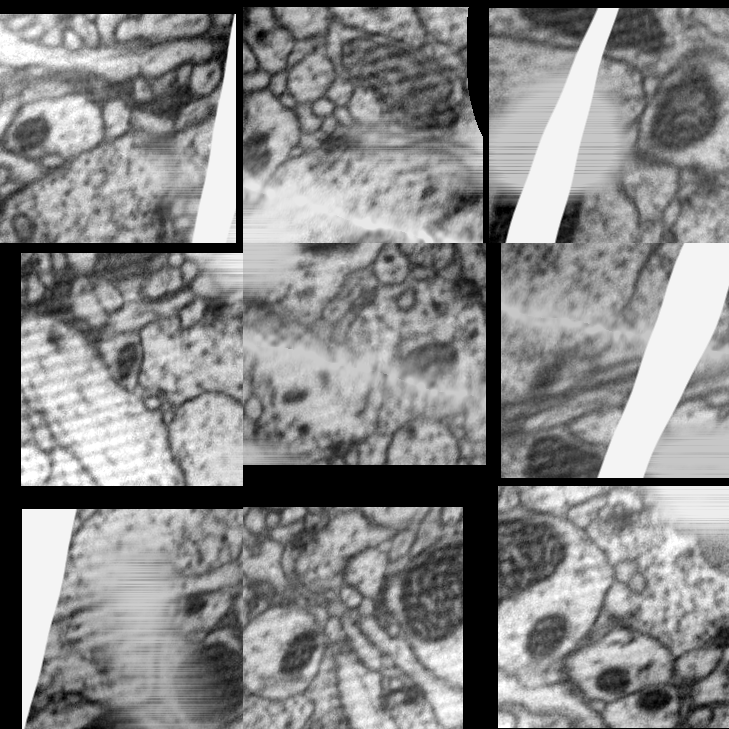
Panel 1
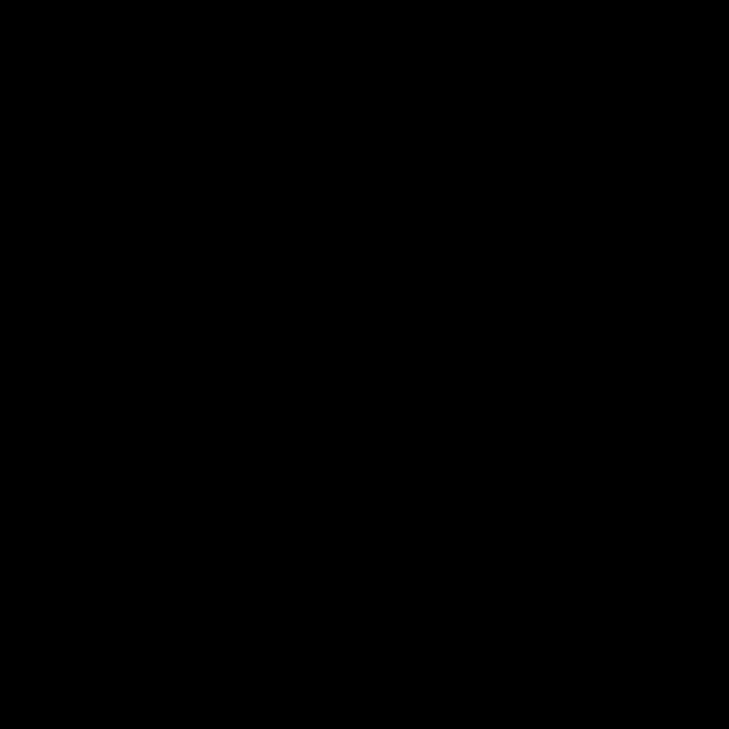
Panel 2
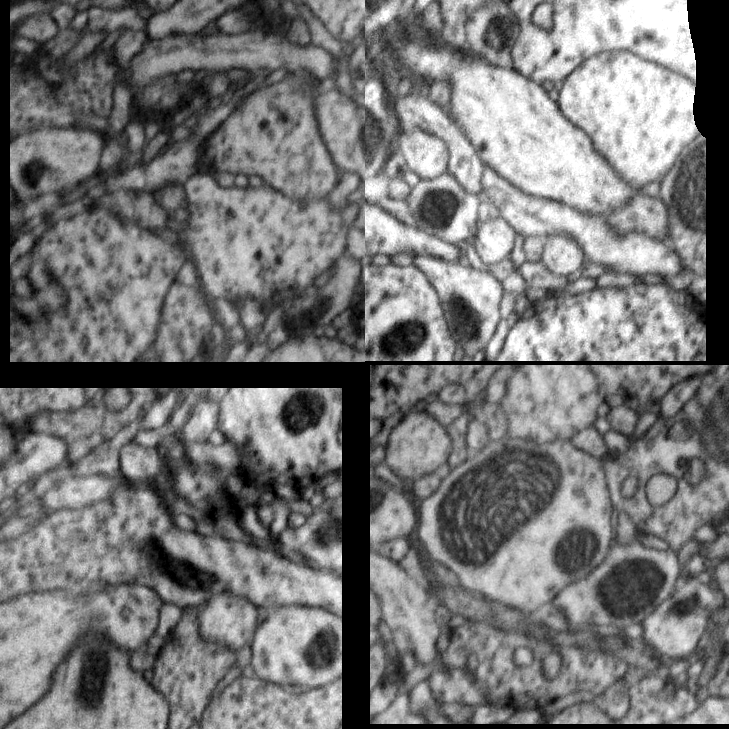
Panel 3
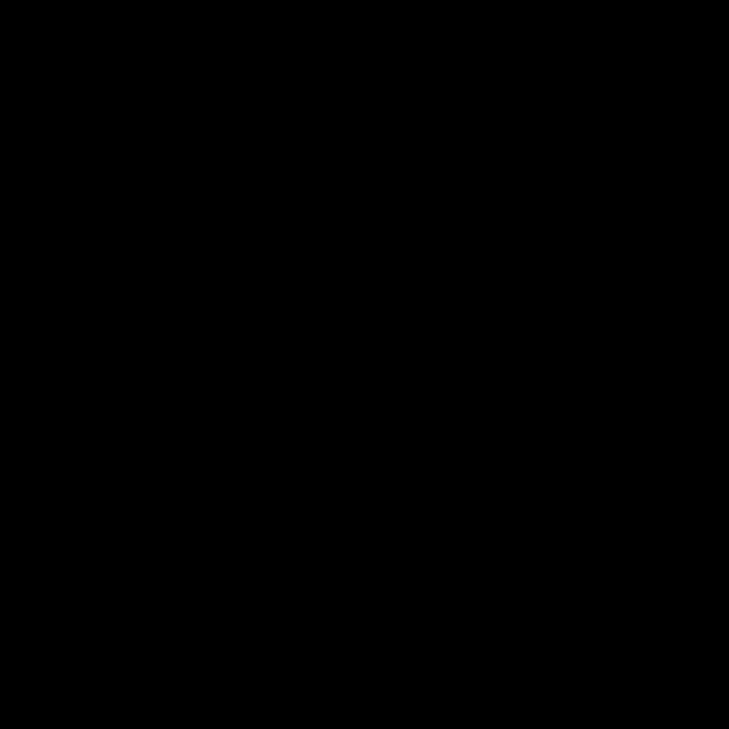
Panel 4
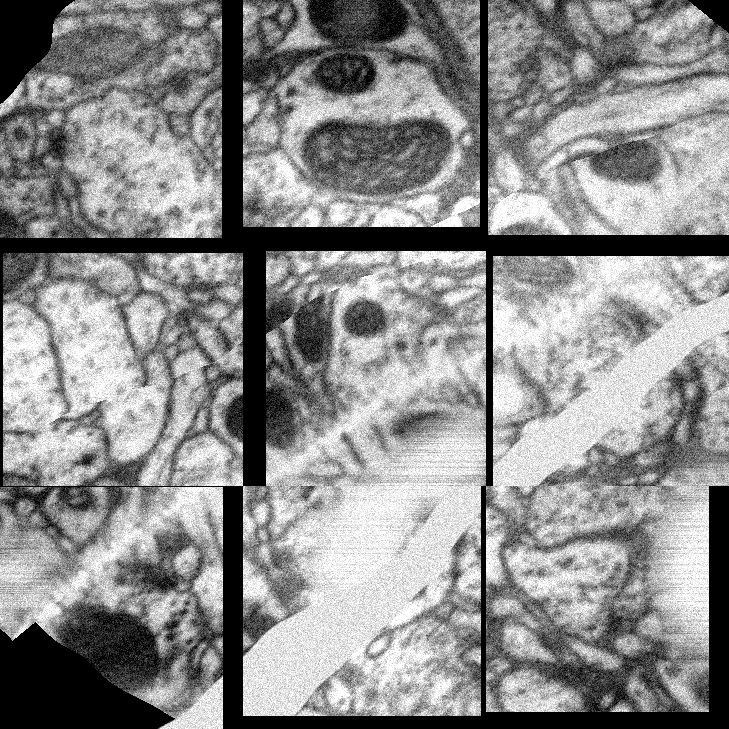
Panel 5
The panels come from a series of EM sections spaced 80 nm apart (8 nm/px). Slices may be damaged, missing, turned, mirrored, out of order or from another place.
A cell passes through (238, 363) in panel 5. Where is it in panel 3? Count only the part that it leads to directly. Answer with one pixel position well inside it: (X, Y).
(495, 241)

